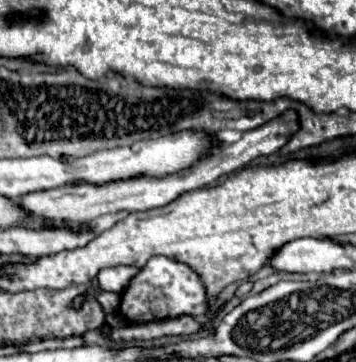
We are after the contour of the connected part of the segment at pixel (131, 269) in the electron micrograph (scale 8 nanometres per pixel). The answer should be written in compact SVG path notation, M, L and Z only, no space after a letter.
M113 266L103 268L99 272L99 286L107 292L123 292L123 288L129 284L129 278L137 274L135 266Z

